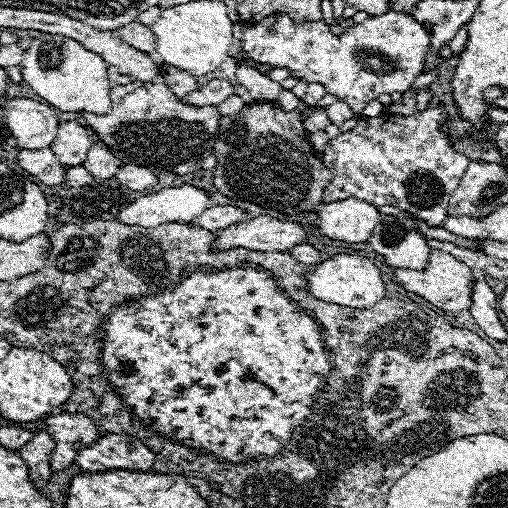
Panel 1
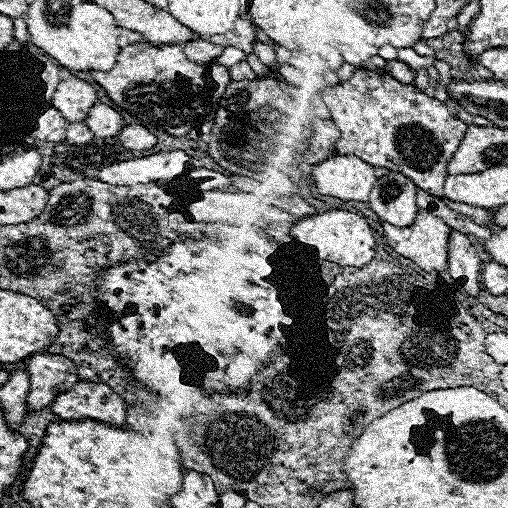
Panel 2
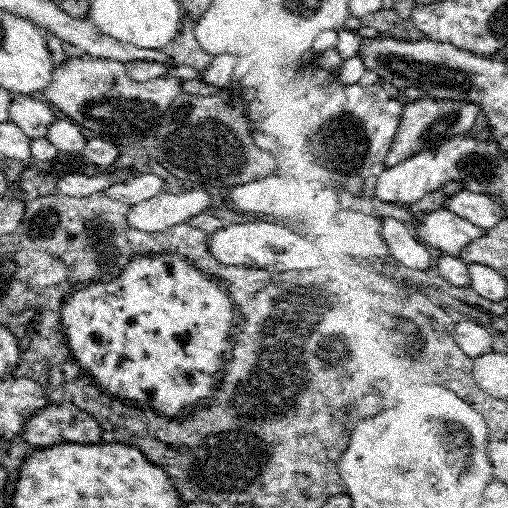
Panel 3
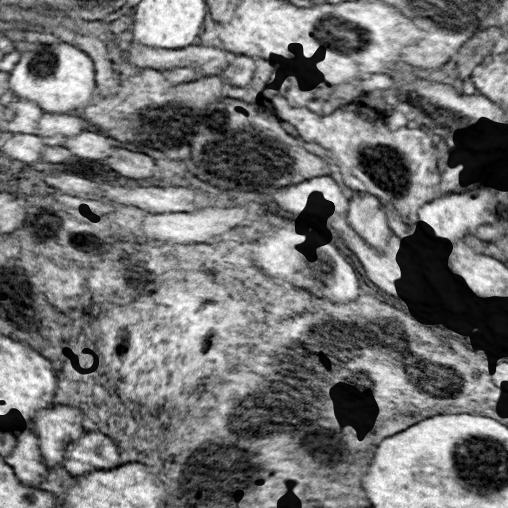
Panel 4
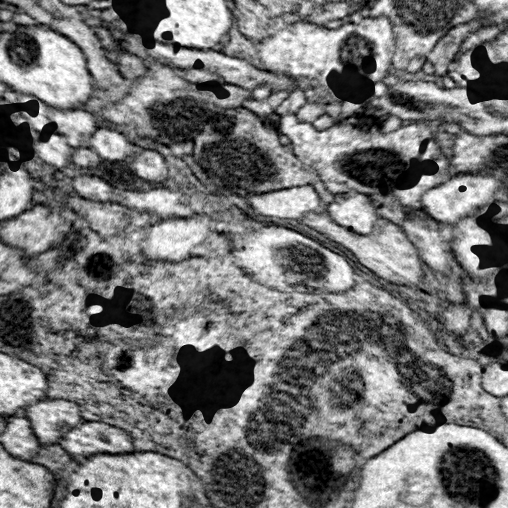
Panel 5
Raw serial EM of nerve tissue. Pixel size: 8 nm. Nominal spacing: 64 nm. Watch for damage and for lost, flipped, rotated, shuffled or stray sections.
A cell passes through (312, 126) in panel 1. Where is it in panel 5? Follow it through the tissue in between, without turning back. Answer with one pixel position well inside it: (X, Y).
(310, 113)

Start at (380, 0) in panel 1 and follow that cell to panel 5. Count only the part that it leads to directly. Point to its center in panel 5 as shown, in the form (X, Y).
(322, 16)

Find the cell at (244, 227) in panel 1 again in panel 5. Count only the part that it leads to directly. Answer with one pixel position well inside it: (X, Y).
(167, 240)

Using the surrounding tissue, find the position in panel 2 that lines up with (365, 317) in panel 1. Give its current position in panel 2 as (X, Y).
(354, 273)

